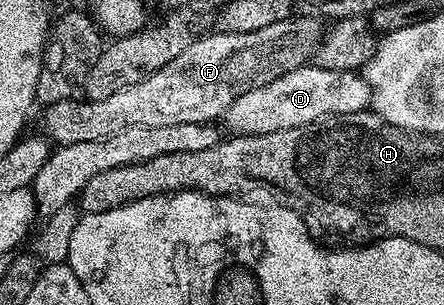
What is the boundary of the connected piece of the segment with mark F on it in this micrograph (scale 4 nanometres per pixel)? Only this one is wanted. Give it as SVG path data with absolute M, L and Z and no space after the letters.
M316 16L284 18L284 22L272 22L272 26L263 26L250 34L211 31L211 36L204 34L192 42L184 54L176 54L168 66L160 66L156 74L148 74L148 78L136 82L136 86L127 86L109 98L71 98L45 105L41 109L41 131L47 141L61 146L107 140L132 126L180 126L180 122L217 121L217 116L219 119L240 94L303 67L322 41L323 31L323 21Z

